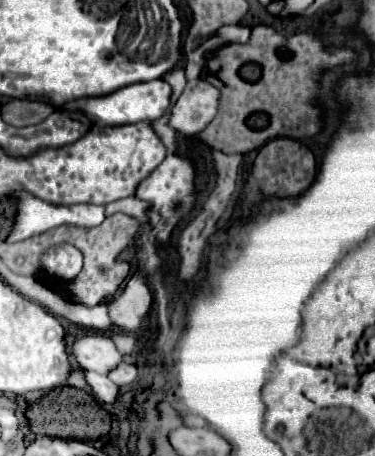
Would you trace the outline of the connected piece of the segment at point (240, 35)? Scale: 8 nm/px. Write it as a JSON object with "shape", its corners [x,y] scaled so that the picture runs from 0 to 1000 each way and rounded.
{"shape":[[[595,55],[573,68],[573,81],[605,90],[605,94],[664,94],[669,64],[664,59],[632,59],[632,55]]]}

